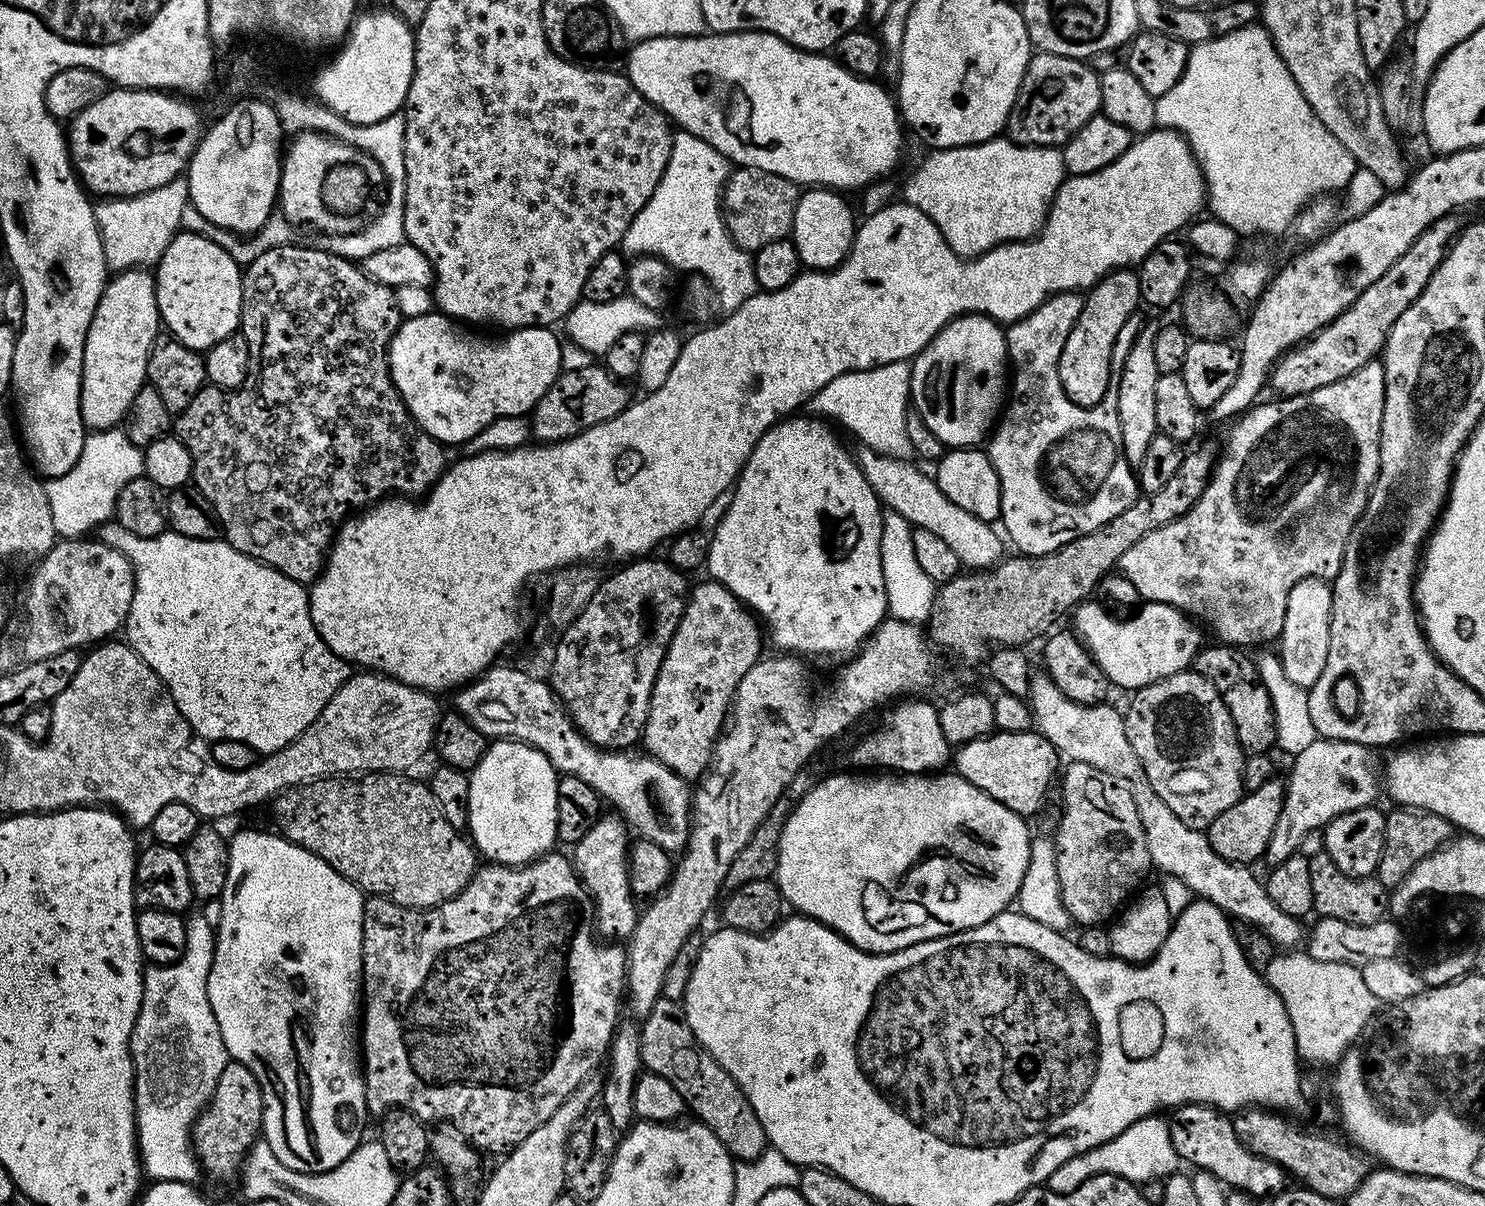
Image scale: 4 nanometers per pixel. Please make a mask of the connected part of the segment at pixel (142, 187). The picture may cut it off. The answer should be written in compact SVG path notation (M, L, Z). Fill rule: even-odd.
M116 86L105 91L104 96L93 104L86 106L86 110L73 116L67 125L66 143L72 167L85 189L92 194L97 192L97 197L100 198L119 198L137 196L177 179L187 169L202 135L199 110L184 100L187 99L164 90Z

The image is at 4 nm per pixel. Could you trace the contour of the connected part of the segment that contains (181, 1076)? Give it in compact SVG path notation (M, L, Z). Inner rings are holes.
M202 914L191 916L186 920L186 950L182 958L173 964L158 964L145 971L142 1002L130 1038L132 1064L136 1068L136 1143L143 1171L147 1175L149 1172L153 1181L192 1182L196 1175L201 1175L202 1169L192 1146L190 1129L212 1097L222 1070L230 1062L228 1051L222 1042L222 1030L218 1030L218 1018L214 1018L208 997L208 979L210 966L214 962L216 933Z

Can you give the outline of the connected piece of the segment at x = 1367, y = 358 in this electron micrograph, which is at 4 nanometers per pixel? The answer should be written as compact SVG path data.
M1452 218L1431 224L1413 242L1410 250L1406 250L1406 254L1402 254L1402 258L1398 258L1398 262L1394 262L1378 282L1374 282L1374 286L1366 286L1366 290L1358 294L1356 301L1339 318L1321 328L1303 347L1297 346L1280 357L1270 373L1271 387L1276 387L1280 391L1277 393L1284 398L1301 396L1315 388L1330 386L1330 382L1338 382L1377 359L1383 353L1394 322L1398 322L1402 310L1422 294L1434 270L1444 261L1444 253L1457 232L1458 227Z

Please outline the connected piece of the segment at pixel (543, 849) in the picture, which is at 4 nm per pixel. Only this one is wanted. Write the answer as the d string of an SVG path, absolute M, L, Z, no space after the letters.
M492 740L468 781L466 832L485 861L523 866L553 851L557 843L558 773L546 754L517 740Z

